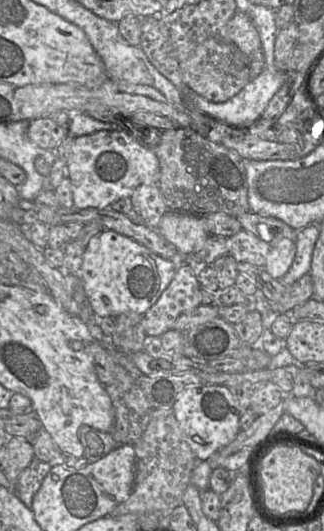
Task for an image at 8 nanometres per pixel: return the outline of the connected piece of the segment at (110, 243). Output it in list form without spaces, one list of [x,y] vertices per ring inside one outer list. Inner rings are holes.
[[[103,230],[93,236],[85,247],[78,278],[99,319],[122,313],[143,315],[168,287],[177,266],[177,262],[160,257],[128,236]]]

